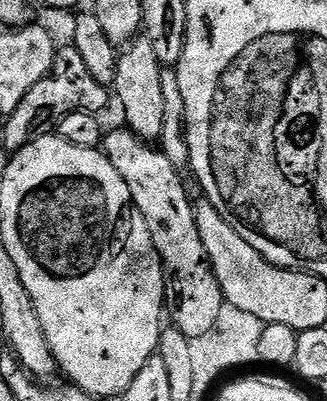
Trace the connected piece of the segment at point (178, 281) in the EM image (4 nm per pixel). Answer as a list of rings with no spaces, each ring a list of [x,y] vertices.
[[[119,126],[112,133],[103,137],[102,151],[108,161],[122,174],[122,182],[130,186],[132,204],[146,218],[146,230],[150,230],[150,238],[154,242],[154,250],[158,250],[160,261],[164,267],[164,303],[167,315],[172,315],[171,327],[188,336],[189,340],[202,338],[214,327],[218,314],[224,306],[222,286],[218,286],[218,278],[208,261],[206,246],[202,246],[202,234],[198,234],[198,222],[193,197],[188,197],[184,184],[180,181],[181,169],[166,158],[159,147],[153,146],[147,140],[139,140],[127,126]]]

